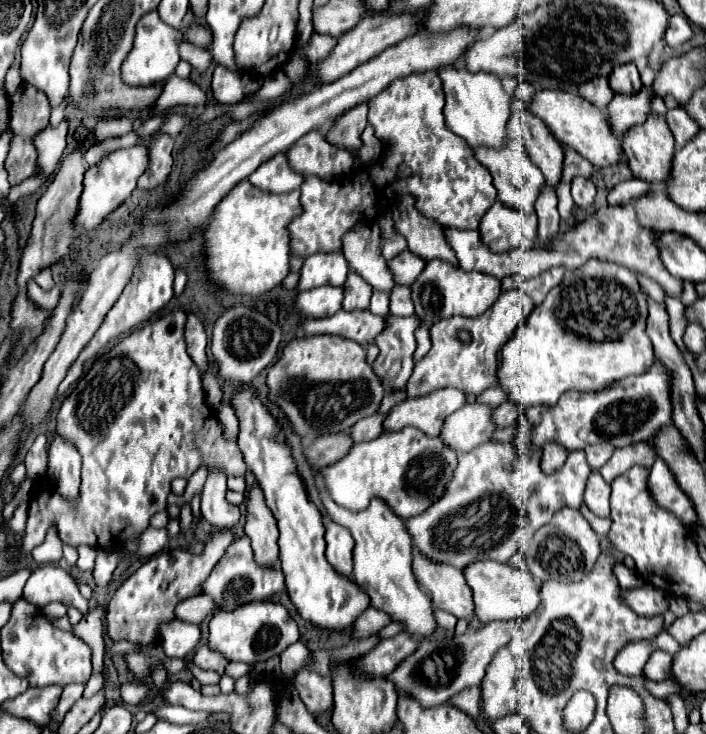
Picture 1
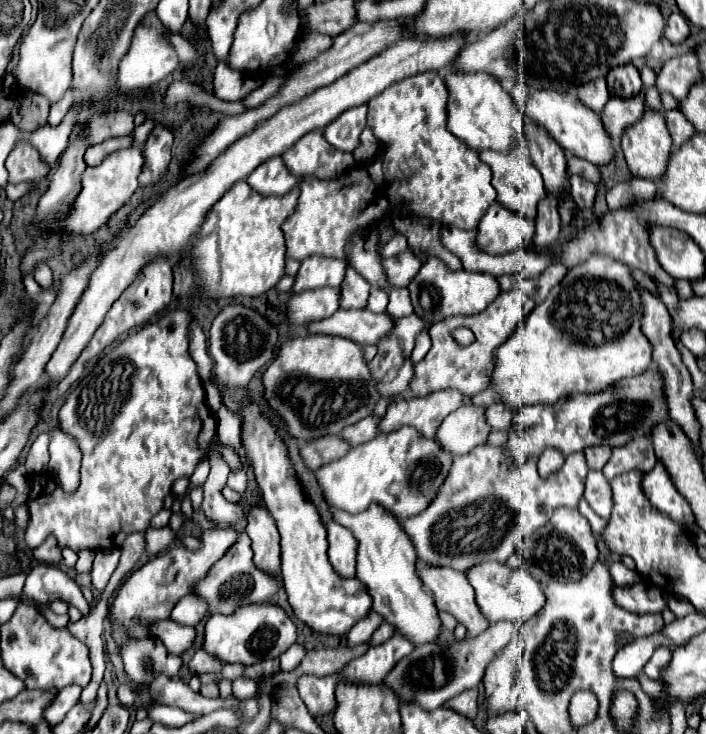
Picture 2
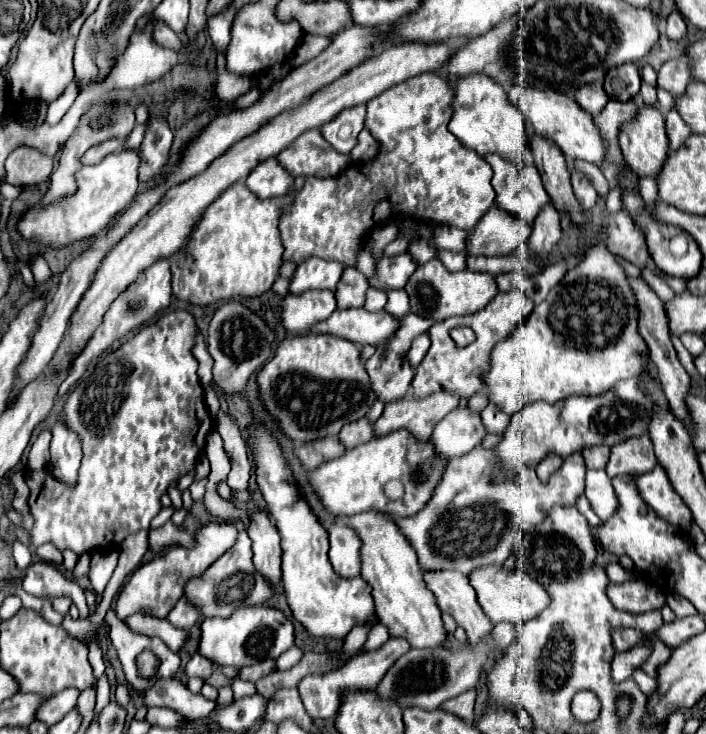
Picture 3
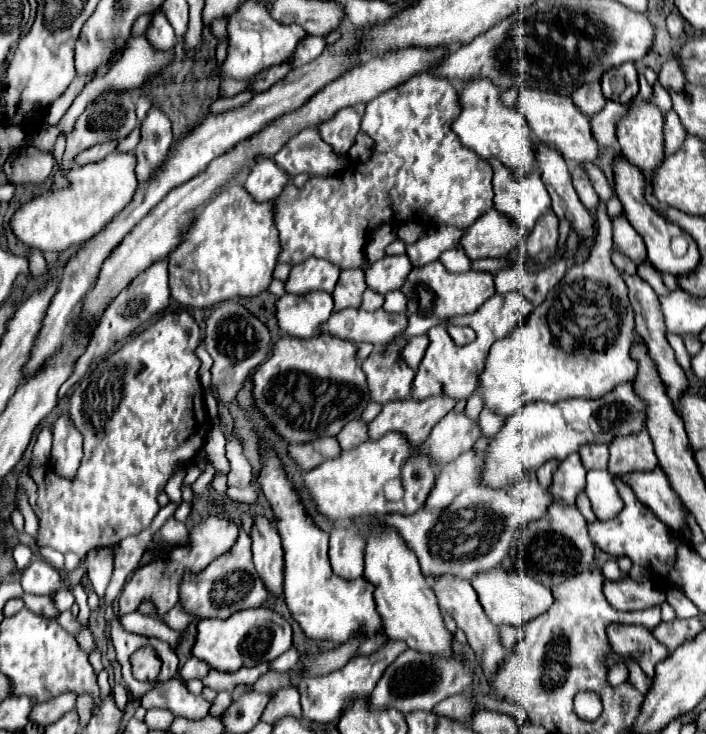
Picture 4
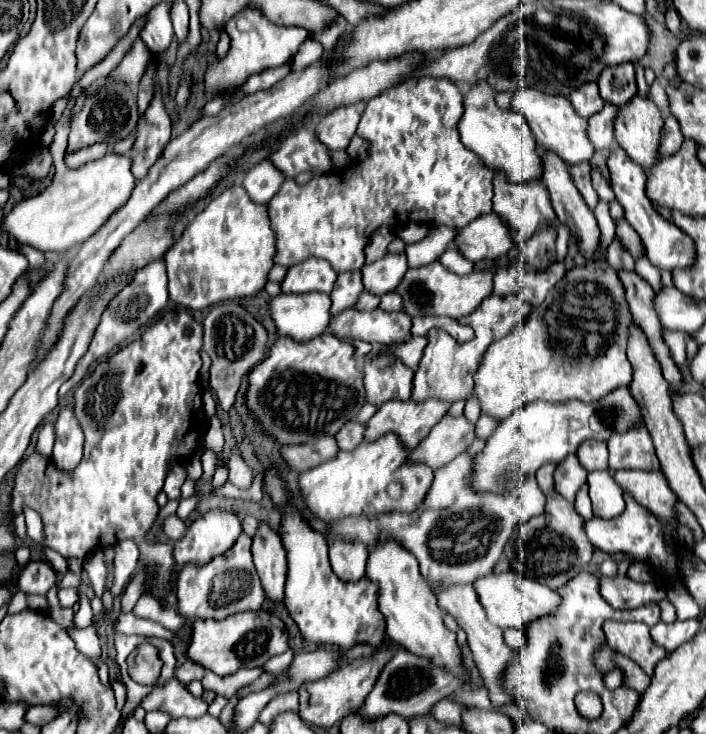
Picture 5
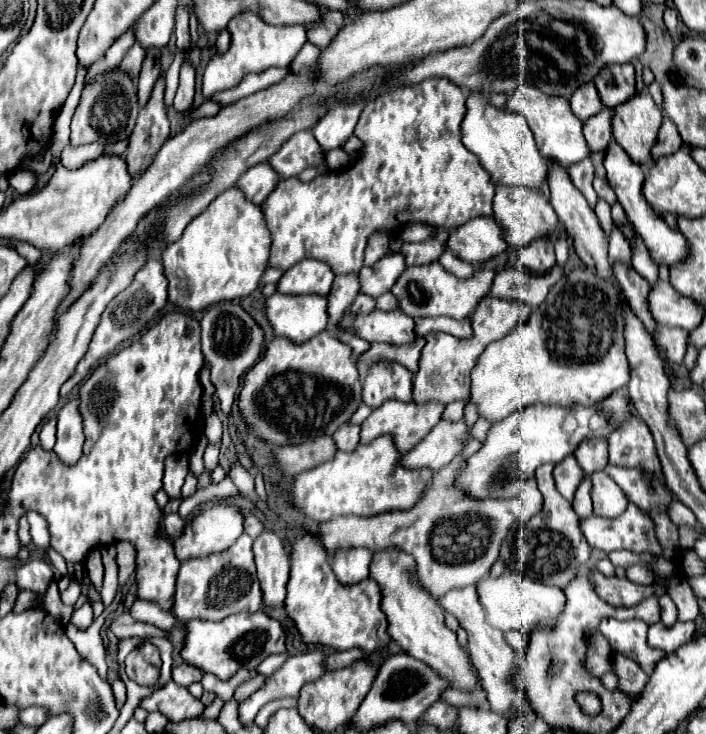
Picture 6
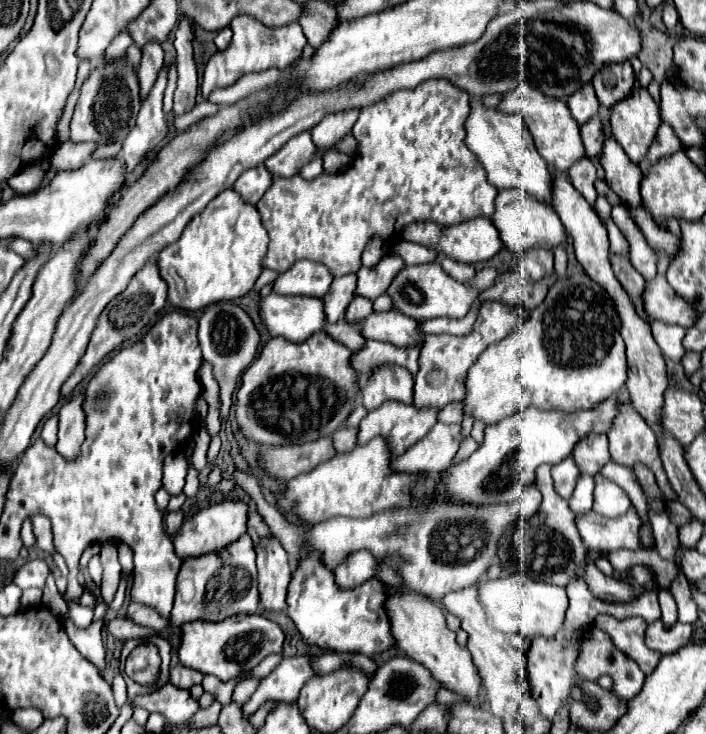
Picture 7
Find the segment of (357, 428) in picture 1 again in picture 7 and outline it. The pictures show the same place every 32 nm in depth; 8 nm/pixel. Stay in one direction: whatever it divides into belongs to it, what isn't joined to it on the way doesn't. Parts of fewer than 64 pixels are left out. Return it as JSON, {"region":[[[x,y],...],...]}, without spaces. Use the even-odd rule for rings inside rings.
{"region":[[[338,428],[332,434],[332,446],[336,452],[352,452],[352,448],[356,446],[356,428],[348,430],[348,428]]]}

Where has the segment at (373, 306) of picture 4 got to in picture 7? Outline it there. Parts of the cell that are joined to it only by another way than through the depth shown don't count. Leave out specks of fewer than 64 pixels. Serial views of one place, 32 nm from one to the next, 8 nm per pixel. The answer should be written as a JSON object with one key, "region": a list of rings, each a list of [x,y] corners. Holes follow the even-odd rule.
{"region":[[[356,296],[350,306],[346,308],[344,312],[344,320],[348,324],[360,324],[364,320],[364,316],[370,316],[372,312],[372,300],[368,298],[362,298],[362,296]]]}

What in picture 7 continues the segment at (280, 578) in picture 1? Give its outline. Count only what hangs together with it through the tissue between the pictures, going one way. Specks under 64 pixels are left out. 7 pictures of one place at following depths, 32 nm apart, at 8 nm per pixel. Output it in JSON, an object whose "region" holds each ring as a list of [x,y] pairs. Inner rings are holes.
{"region":[[[244,534],[228,548],[202,556],[184,558],[176,580],[176,600],[170,614],[170,626],[182,626],[192,620],[220,622],[234,614],[254,614],[258,610],[258,584],[256,562],[250,556],[250,536]]]}

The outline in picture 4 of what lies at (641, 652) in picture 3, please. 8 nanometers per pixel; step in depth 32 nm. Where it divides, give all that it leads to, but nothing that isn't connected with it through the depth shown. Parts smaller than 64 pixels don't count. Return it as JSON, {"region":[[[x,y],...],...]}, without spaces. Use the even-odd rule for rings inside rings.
{"region":[[[620,662],[620,664],[614,664],[612,668],[610,668],[610,672],[608,672],[608,684],[612,686],[612,688],[616,688],[616,686],[620,686],[622,682],[626,682],[626,674],[628,674],[628,668]]]}

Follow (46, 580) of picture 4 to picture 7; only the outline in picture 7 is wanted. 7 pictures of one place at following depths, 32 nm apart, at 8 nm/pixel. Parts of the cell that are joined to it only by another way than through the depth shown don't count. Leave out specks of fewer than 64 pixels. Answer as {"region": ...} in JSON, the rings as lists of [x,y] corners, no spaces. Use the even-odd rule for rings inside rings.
{"region":[[[30,560],[30,562],[24,562],[16,576],[14,576],[14,584],[22,590],[26,588],[44,588],[44,582],[50,574],[50,568],[44,560]]]}

